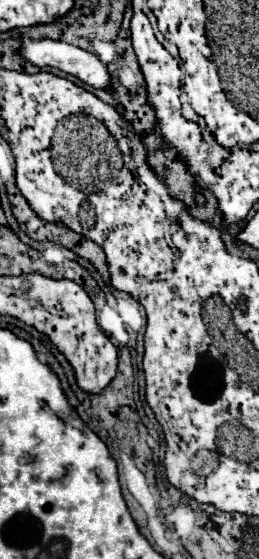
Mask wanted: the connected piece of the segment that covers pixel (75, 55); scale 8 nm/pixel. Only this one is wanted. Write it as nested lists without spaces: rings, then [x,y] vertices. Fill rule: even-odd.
[[[30,41],[22,55],[38,67],[56,67],[68,75],[74,75],[94,89],[108,89],[112,83],[106,65],[94,53],[64,41]]]

